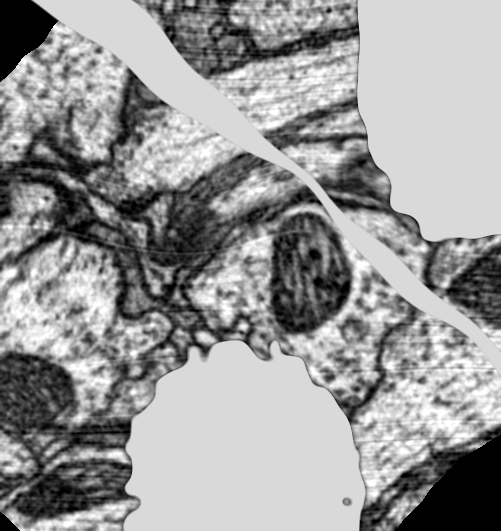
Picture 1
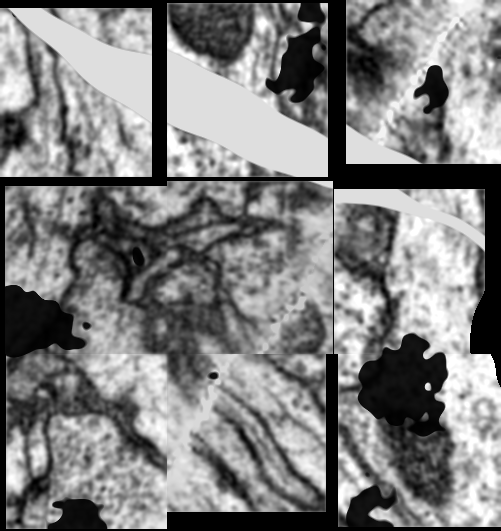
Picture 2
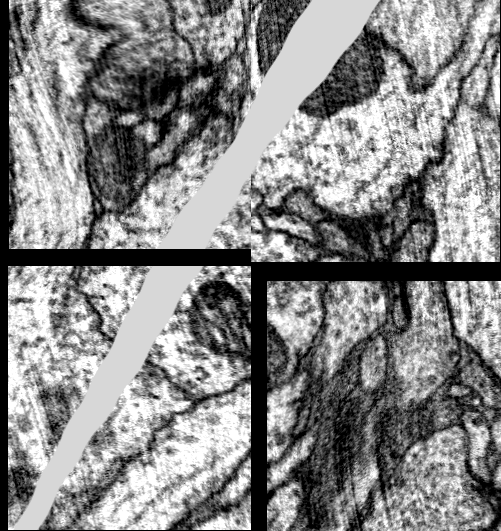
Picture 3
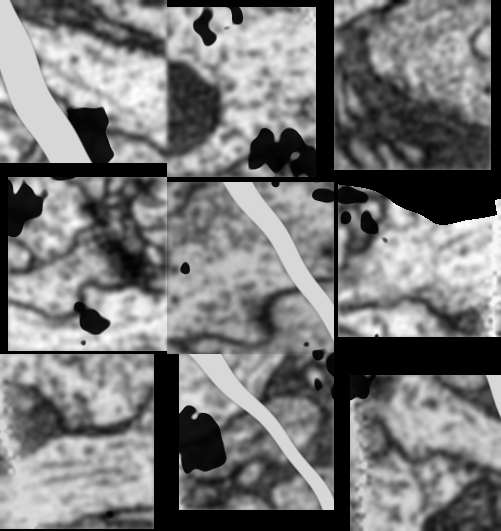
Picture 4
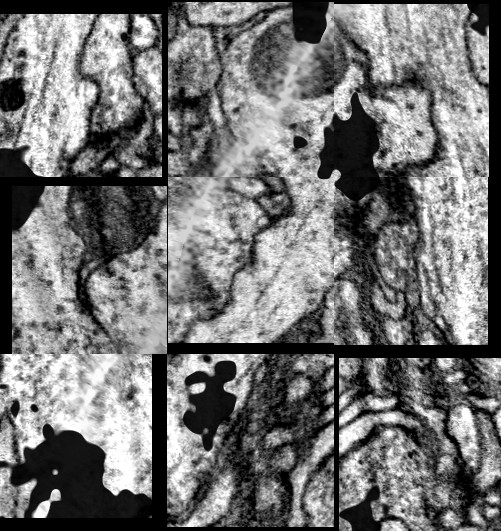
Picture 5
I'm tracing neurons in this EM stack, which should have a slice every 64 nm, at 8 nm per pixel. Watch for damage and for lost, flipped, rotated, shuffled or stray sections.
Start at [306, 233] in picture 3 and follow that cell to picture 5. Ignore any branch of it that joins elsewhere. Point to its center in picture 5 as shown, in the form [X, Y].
[252, 188]

